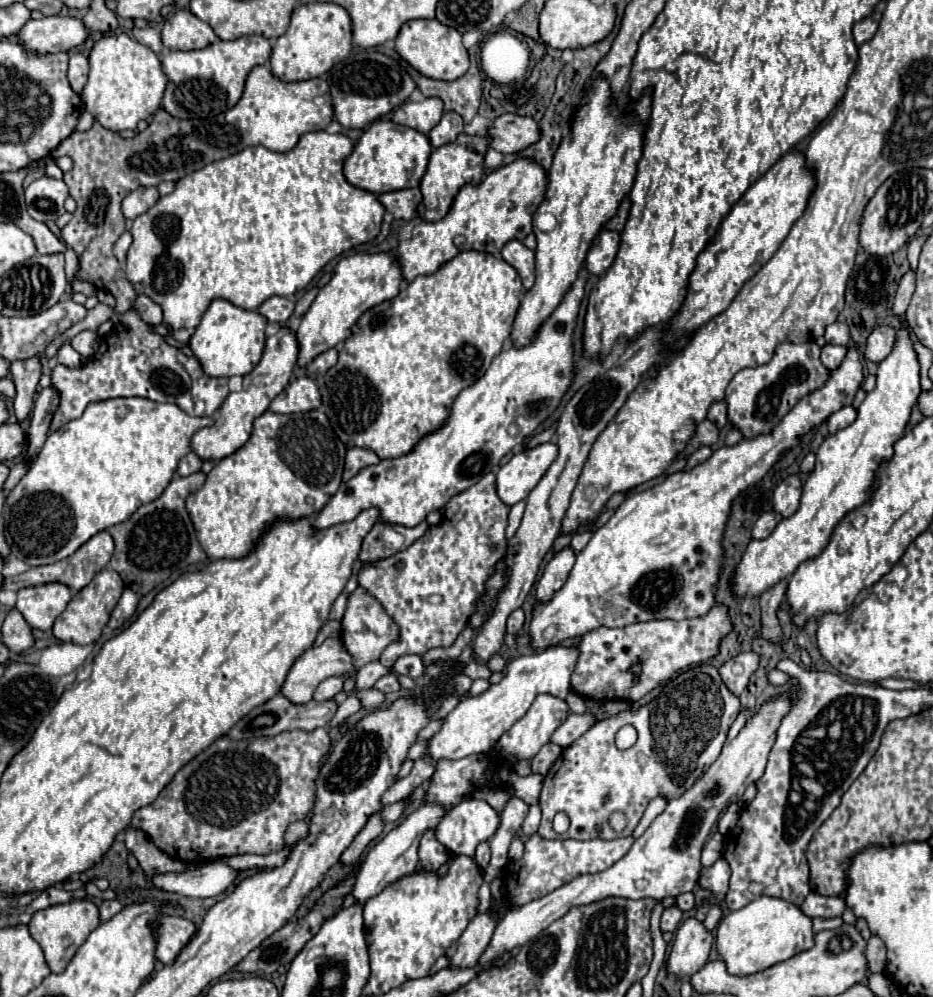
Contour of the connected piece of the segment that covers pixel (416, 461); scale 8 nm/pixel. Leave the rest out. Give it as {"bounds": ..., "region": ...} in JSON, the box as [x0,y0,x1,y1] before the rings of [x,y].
{"bounds":[315,264,587,528],"region":[[[583,264],[561,304],[537,328],[527,346],[503,348],[493,358],[489,370],[473,386],[459,392],[449,408],[445,424],[439,430],[425,434],[409,454],[381,460],[341,484],[329,504],[317,514],[315,526],[329,528],[333,524],[349,522],[371,506],[379,508],[381,522],[417,526],[429,512],[441,510],[451,496],[467,490],[499,466],[499,460],[505,454],[521,446],[541,422],[555,414],[573,382],[573,330],[585,294],[585,282],[587,268]]]}

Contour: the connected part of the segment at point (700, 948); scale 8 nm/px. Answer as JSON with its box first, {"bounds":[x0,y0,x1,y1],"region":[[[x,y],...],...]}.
{"bounds":[669,918,713,976],"region":[[[687,918],[681,922],[669,956],[669,972],[675,976],[691,976],[701,968],[711,952],[713,934],[697,918]]]}

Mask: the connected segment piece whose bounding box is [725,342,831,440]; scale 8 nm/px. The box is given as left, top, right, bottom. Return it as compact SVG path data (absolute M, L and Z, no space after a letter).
M785 342L777 346L771 362L757 368L745 368L733 376L725 390L727 418L735 428L741 430L745 440L759 434L769 434L801 398L819 390L829 380L831 372L821 364L819 352L821 348L815 342Z

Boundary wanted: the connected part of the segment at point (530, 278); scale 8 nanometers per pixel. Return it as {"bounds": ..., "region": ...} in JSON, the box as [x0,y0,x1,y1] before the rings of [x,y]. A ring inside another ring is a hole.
{"bounds":[503,240,535,290],"region":[[[509,240],[503,250],[503,260],[509,262],[521,276],[523,288],[529,290],[535,284],[535,254],[519,240]]]}

